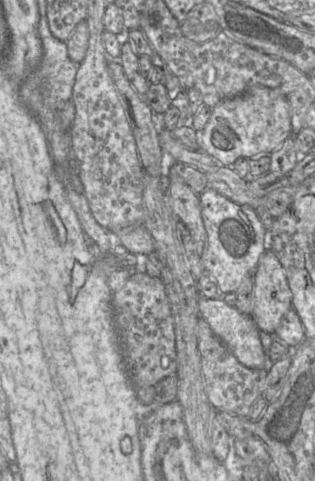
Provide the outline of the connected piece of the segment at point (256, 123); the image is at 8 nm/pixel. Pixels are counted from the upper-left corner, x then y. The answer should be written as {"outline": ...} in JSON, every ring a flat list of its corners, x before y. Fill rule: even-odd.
{"outline":[[256,85,216,104,205,126,196,133,198,148,225,166,240,157,270,155,292,134,290,105,279,89]]}

